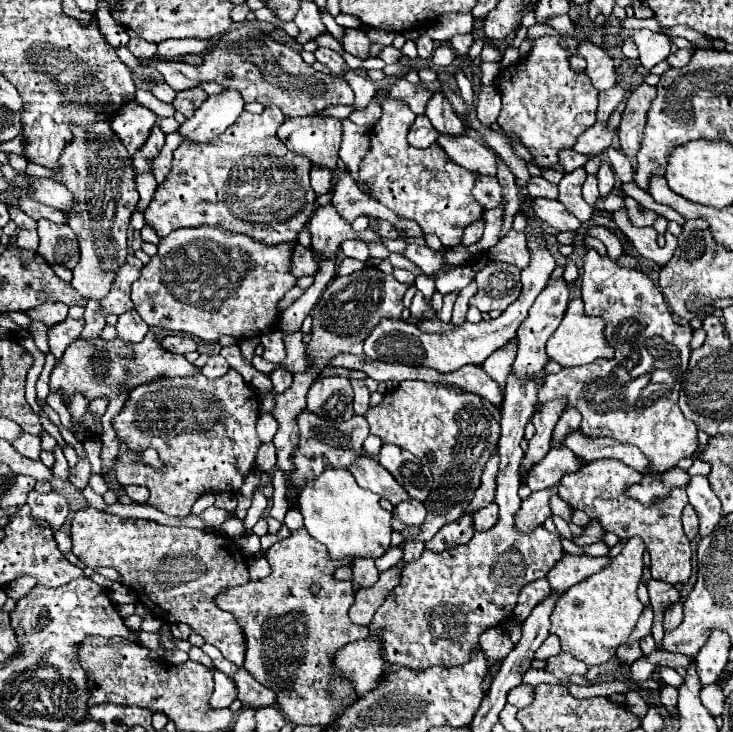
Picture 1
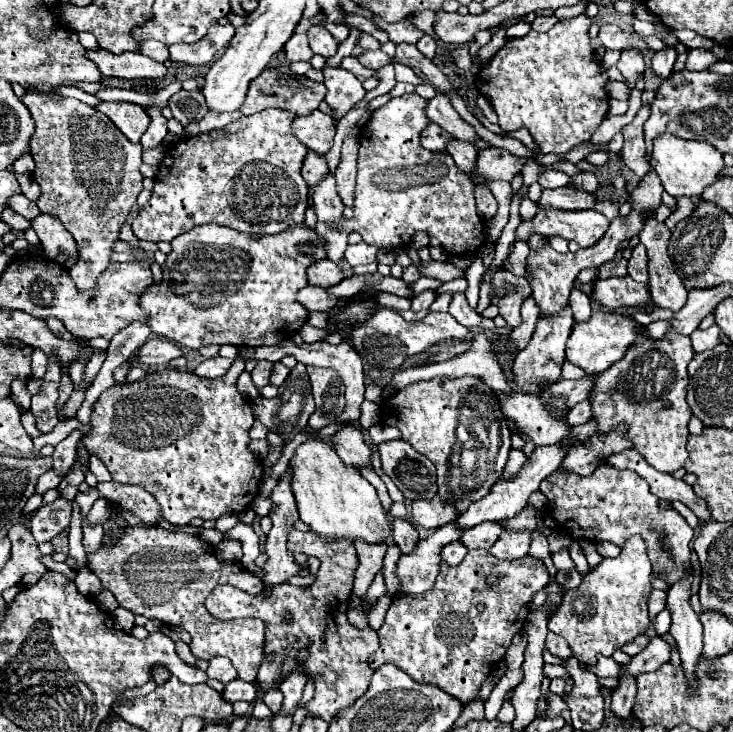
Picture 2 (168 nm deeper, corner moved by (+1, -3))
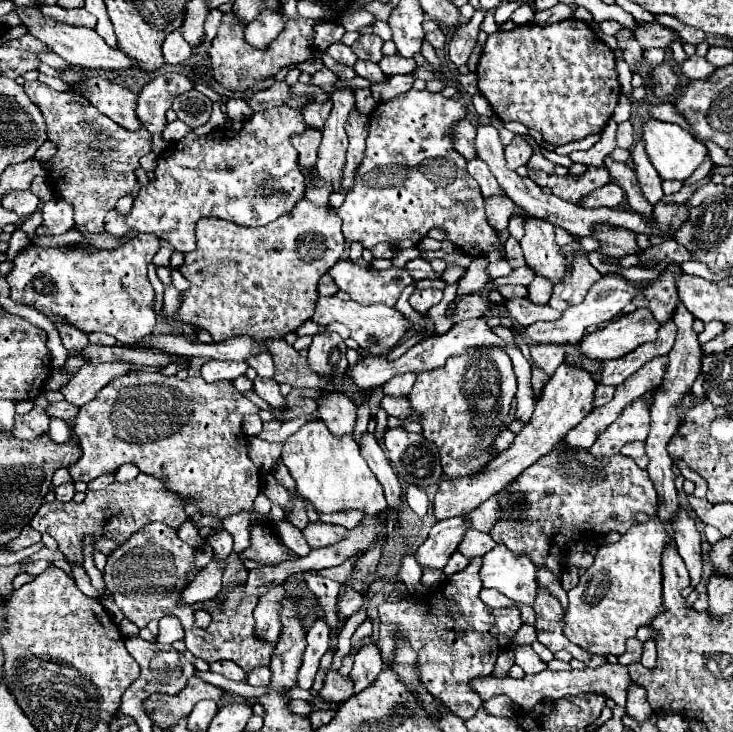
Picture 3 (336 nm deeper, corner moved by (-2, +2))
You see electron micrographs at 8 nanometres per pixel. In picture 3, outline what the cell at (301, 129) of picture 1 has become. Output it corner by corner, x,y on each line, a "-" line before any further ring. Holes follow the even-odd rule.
327,100
327,102
311,102
305,108
301,108
301,114
303,114
307,126
321,130
323,124
325,124
325,120
329,118
331,108
333,108
331,100

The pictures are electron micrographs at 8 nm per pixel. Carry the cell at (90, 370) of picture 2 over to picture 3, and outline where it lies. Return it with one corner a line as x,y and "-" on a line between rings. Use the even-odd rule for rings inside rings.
61,400
61,402
55,402
55,404
49,404
49,406
47,406
47,416
57,416
57,418
63,418
63,420
67,420
71,426
71,440
79,442
78,436
75,435
74,432
77,412
79,412
79,408
75,410
75,406
73,406
73,404
67,404
65,400

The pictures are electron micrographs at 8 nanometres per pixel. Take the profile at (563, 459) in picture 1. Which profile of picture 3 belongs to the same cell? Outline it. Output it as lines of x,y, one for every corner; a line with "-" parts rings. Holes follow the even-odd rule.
639,398
623,408
623,414
597,438
597,442
589,448
589,452
595,458
619,454
619,450
627,442
635,440
645,442
649,426
651,426
649,404
643,398

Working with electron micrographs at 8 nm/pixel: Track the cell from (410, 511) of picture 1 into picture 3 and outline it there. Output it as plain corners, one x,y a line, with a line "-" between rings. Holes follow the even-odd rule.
561,364
553,378
545,384
541,400
535,404
535,412
531,416
531,422
515,436
513,444
499,454
499,458
491,460
491,466
483,470
483,474
471,474
463,478
443,480
439,484
439,492
433,500
433,510
437,520
447,520
455,516
467,516
471,510
475,510
479,504
483,504
487,498
501,492
509,482
513,482
525,468
529,468
533,462
537,462
543,454
547,454
559,438
563,438
569,430
573,430
587,414
591,414
593,396
595,396
595,380
591,372
585,368
573,366
573,364

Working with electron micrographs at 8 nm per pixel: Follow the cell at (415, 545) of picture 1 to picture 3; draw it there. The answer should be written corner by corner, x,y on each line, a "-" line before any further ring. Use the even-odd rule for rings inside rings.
365,432
359,438
357,444
361,448
361,454
363,454
365,462
369,464
369,468
373,470
373,474
377,476
377,480
381,482
381,486
385,488
385,498
387,498
389,508
393,508
395,512
399,512
401,510
401,484
399,484
397,474
393,472
393,468
389,464
387,454
381,450
379,442
369,432

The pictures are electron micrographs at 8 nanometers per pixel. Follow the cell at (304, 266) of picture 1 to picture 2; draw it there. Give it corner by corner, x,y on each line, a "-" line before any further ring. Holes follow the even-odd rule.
320,259
320,263
312,263
306,275
308,275
308,283
318,287
330,287
344,279
344,273
338,269
338,265
328,259

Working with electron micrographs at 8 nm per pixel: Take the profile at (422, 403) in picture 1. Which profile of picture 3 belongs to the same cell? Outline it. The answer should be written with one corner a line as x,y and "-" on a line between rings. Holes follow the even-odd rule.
499,348
469,350
467,354
451,356
447,364
441,368
417,374
417,382
407,398
411,406
423,414
421,416
423,436
427,440
433,440
435,446
439,448
441,466
447,478
459,478
479,472
489,460
495,458
495,454
491,454
491,446
501,432
499,428
505,428
505,420
509,416
509,406
511,400
515,398
515,392
517,392
517,376
513,372
511,358
507,356
505,350

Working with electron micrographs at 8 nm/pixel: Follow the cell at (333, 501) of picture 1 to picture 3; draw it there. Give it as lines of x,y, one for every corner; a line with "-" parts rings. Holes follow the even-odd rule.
319,418
309,420
285,440
281,462
289,468
289,474
297,484
297,494
311,500
315,510
321,514
343,512
349,508
365,514
379,514
387,510
383,486
379,486
379,480
359,454
359,446
353,436
335,438
335,434
331,434

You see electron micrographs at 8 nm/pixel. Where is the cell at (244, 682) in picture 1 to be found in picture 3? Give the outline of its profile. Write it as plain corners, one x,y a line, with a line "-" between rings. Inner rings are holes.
291,700
289,702
289,710
291,712
295,712
295,714
299,714
299,716
309,716
311,712
313,712
313,706
309,704
309,702
305,702
305,700

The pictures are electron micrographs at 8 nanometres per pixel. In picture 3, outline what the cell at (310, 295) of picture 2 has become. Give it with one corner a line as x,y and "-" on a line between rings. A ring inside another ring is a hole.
325,274
321,280
319,280
319,288
317,288
317,294
319,296
335,296
337,294
337,286
333,282
333,278
329,274

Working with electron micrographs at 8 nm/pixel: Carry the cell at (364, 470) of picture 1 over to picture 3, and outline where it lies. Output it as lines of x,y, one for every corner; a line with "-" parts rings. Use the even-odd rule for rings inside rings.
323,390
323,394
319,396
319,406
317,406
317,416
323,418
323,422
327,424
327,428
335,434
335,436
345,436
345,434
353,434
355,428
355,404
351,402
351,398
347,398
341,392
331,392
331,390

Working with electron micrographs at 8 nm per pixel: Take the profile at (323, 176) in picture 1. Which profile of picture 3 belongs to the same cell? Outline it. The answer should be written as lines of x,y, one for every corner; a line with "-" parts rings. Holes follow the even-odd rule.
307,128
303,134
293,136
291,144
293,144
293,148
299,152
299,164
301,164
301,168
315,166
317,148
319,148
319,144
321,144
321,130

